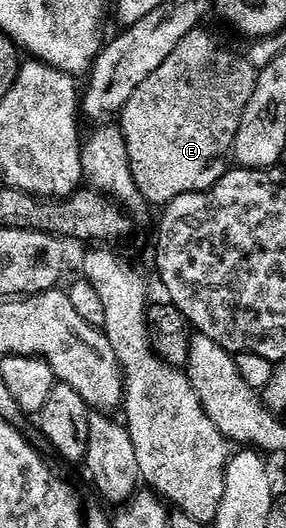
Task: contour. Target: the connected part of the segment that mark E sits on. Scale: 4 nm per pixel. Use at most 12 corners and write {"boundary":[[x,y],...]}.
{"boundary":[[199,27],[118,117],[149,206],[214,188],[257,66]]}

